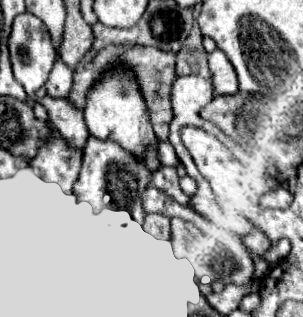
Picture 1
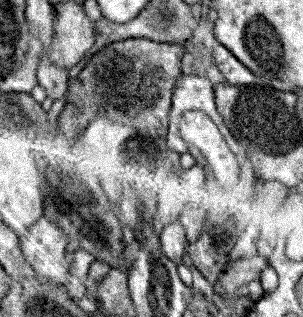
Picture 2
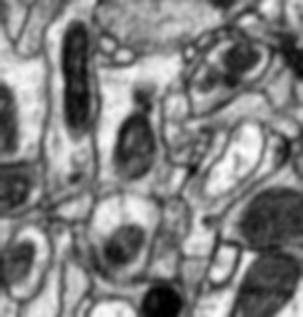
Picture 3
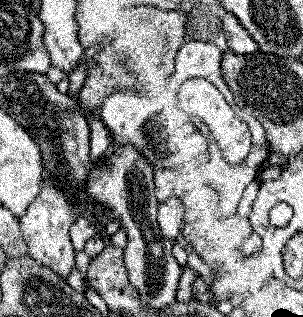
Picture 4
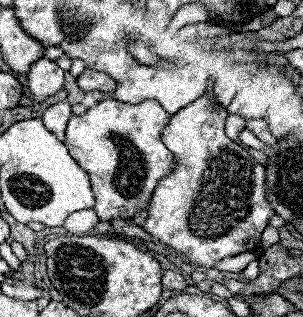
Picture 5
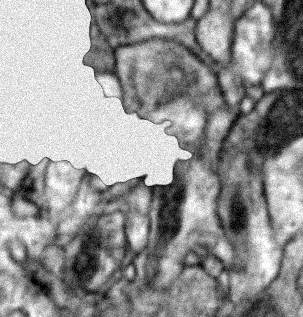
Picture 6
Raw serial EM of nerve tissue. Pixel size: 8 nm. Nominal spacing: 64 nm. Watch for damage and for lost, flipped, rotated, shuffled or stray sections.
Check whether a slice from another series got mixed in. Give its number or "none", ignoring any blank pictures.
5

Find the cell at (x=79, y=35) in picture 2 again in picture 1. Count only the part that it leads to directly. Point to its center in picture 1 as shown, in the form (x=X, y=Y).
(x=77, y=41)

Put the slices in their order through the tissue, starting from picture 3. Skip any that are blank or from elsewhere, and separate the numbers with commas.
3, 1, 6, 4, 2

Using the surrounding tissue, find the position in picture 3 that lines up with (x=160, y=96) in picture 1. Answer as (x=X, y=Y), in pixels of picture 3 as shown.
(x=164, y=233)

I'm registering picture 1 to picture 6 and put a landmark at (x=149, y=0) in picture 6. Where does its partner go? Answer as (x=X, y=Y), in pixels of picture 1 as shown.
(x=137, y=6)

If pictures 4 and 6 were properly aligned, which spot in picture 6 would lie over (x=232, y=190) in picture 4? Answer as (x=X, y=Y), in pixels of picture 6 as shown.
(x=64, y=224)

